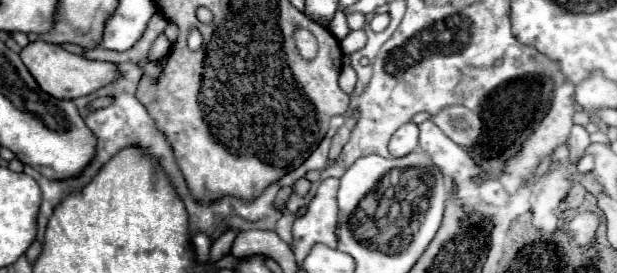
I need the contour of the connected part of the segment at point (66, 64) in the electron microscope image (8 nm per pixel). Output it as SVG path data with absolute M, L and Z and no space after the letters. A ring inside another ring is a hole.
M35 40L29 46L25 46L21 50L21 60L31 72L31 76L37 80L39 88L57 100L73 100L79 96L87 96L117 78L115 64L93 62L83 56L67 52L57 44L45 44L43 40Z

